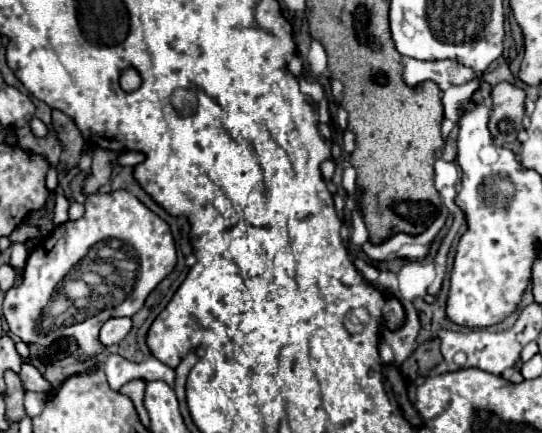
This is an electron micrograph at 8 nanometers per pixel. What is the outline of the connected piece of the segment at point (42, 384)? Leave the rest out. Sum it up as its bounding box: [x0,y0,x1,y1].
[19,364,51,392]

